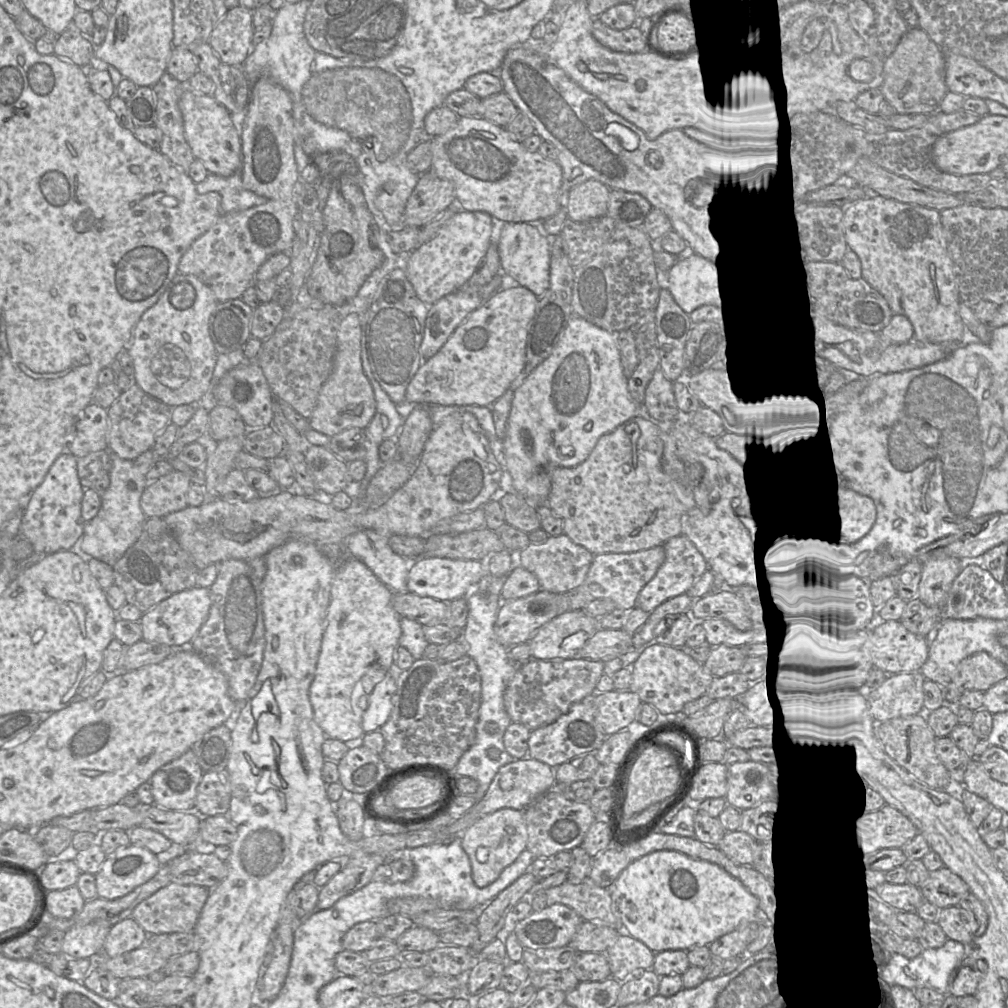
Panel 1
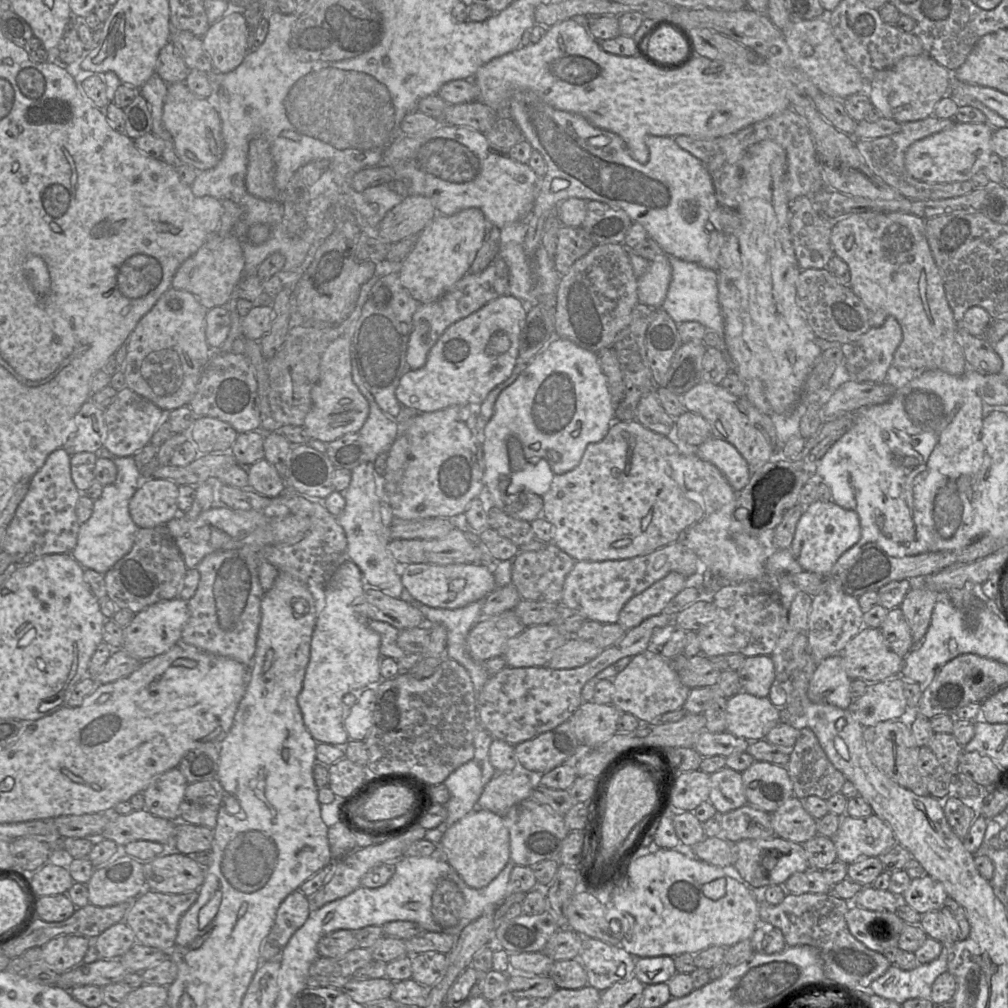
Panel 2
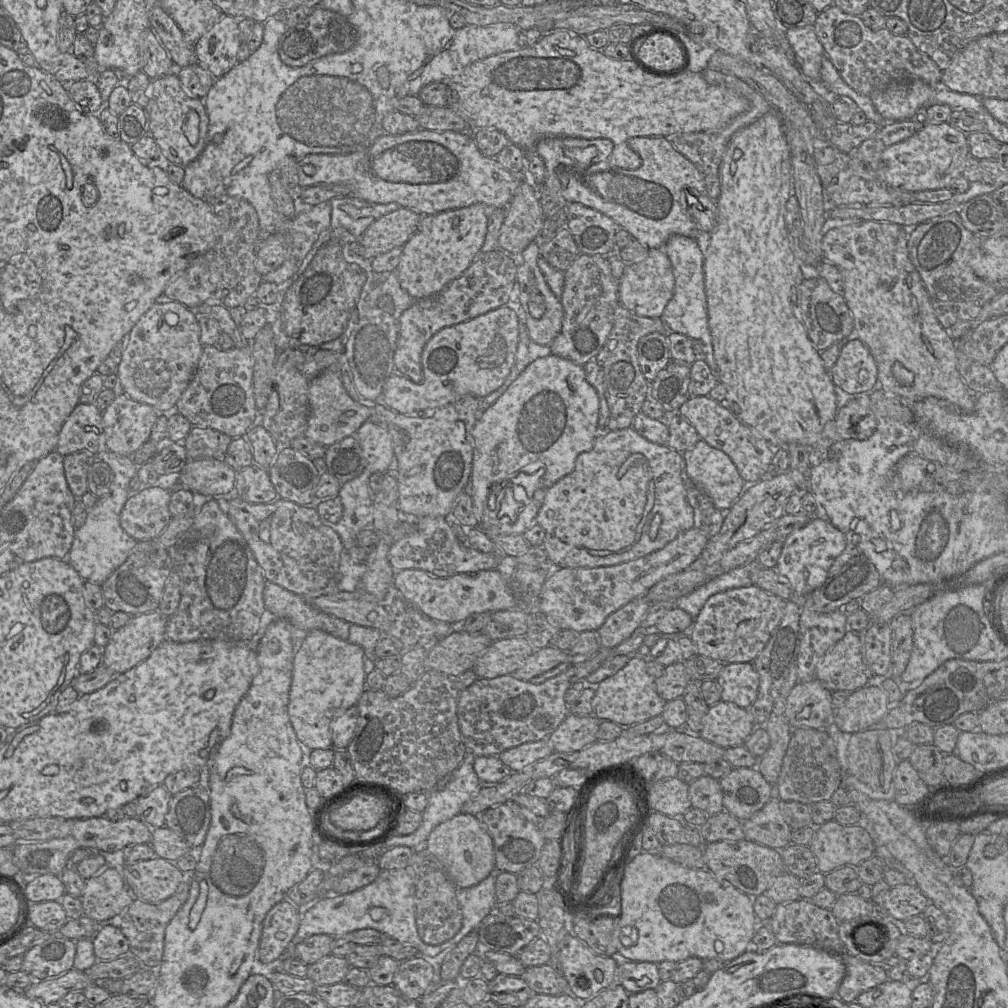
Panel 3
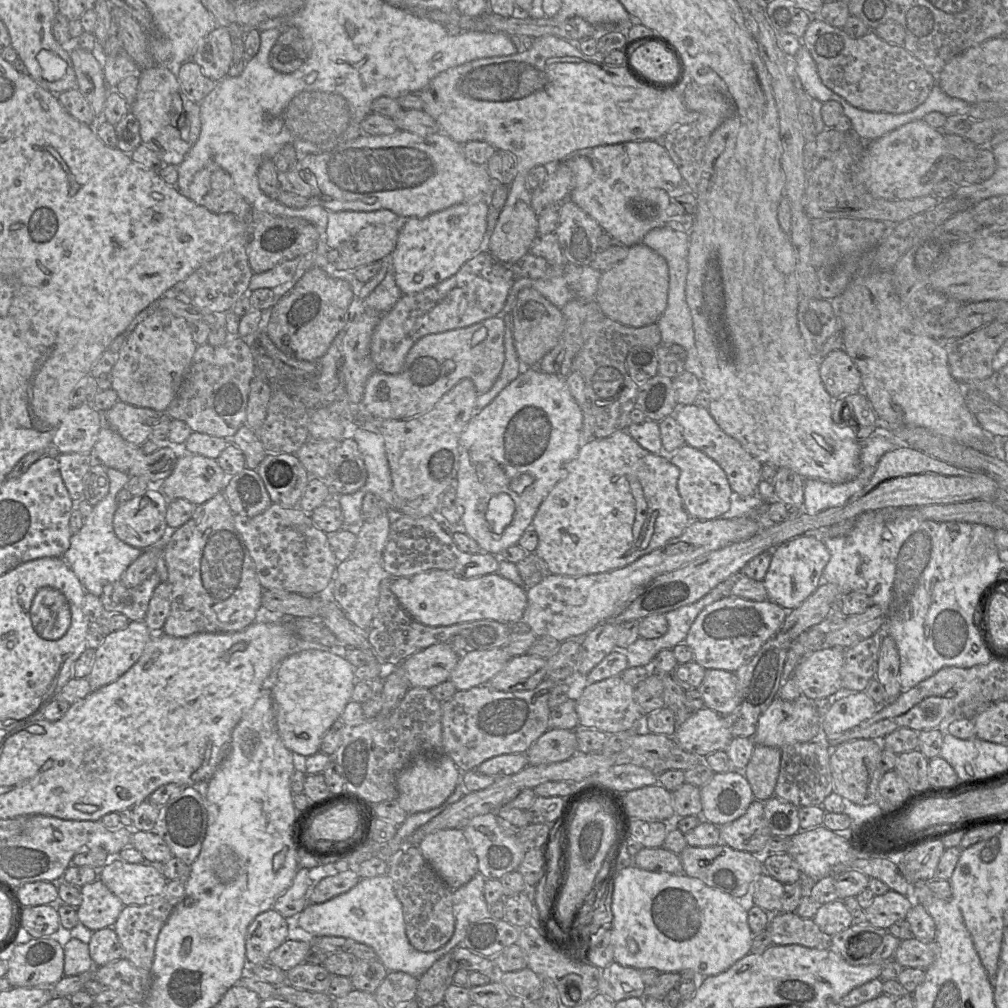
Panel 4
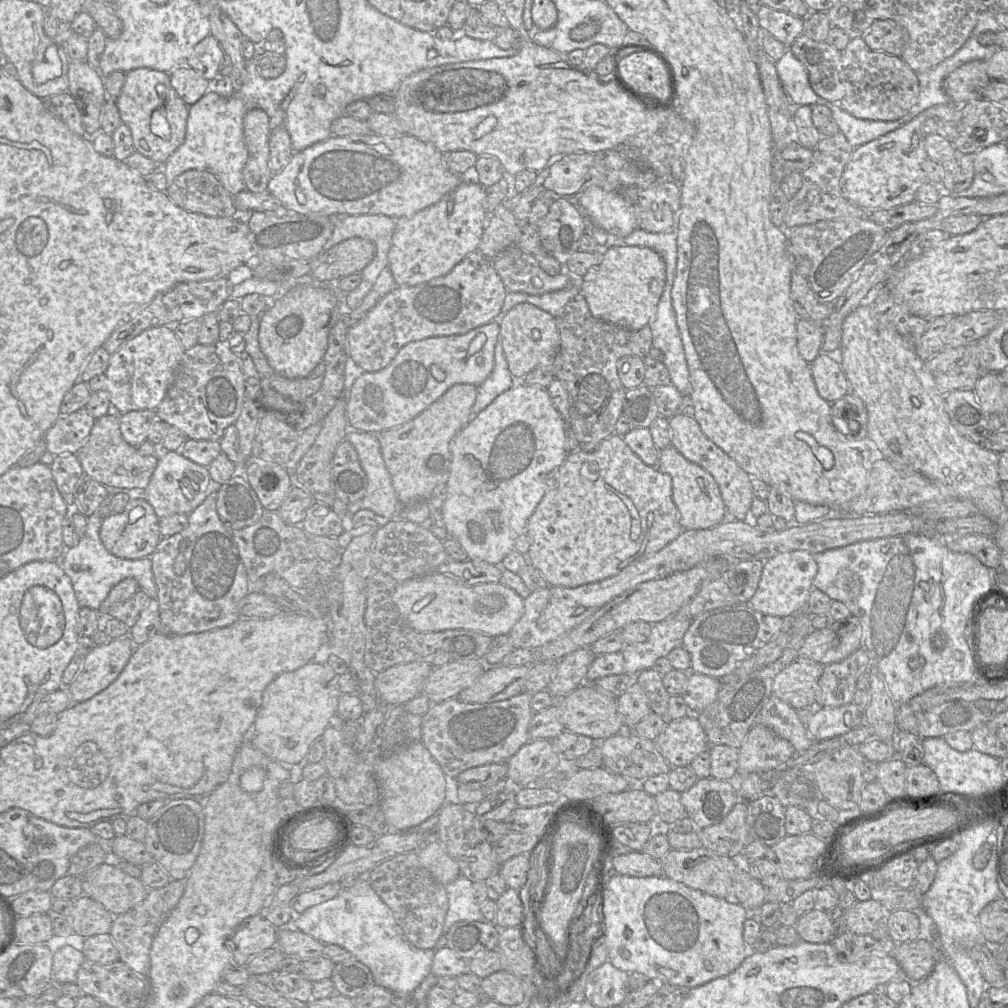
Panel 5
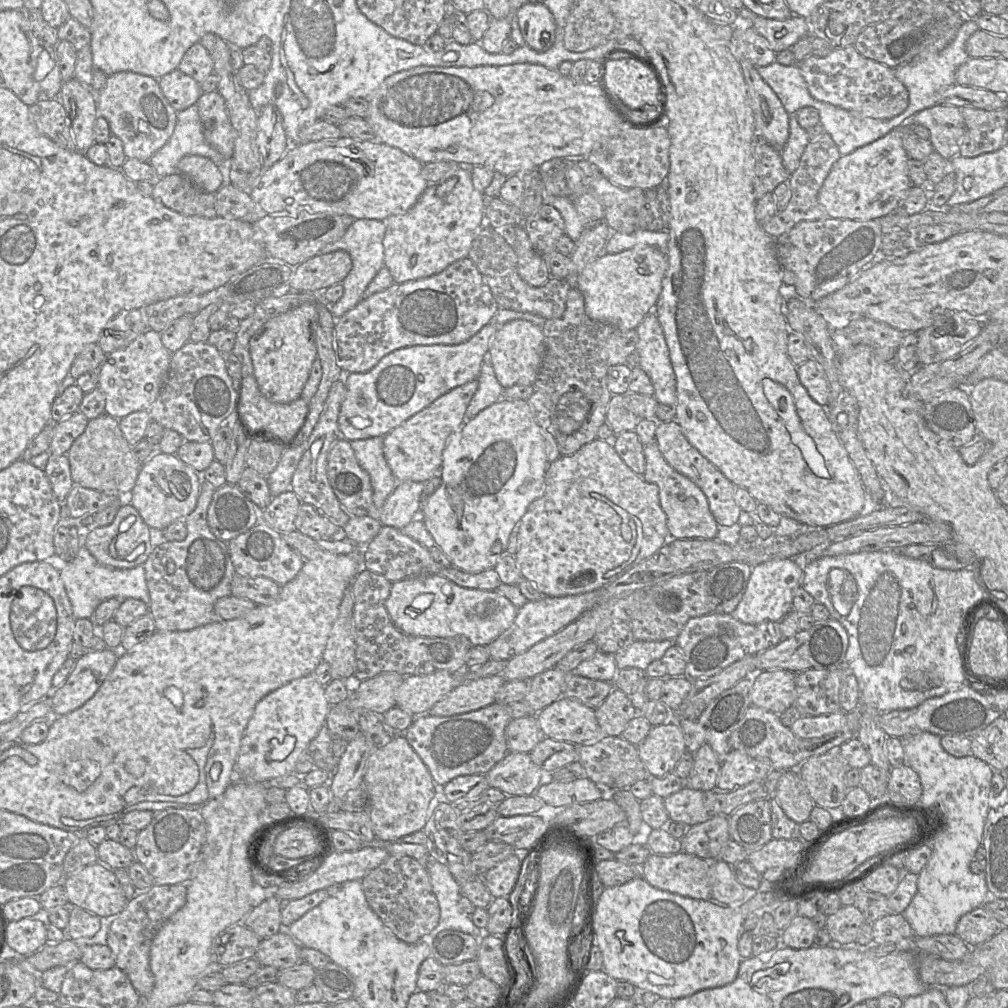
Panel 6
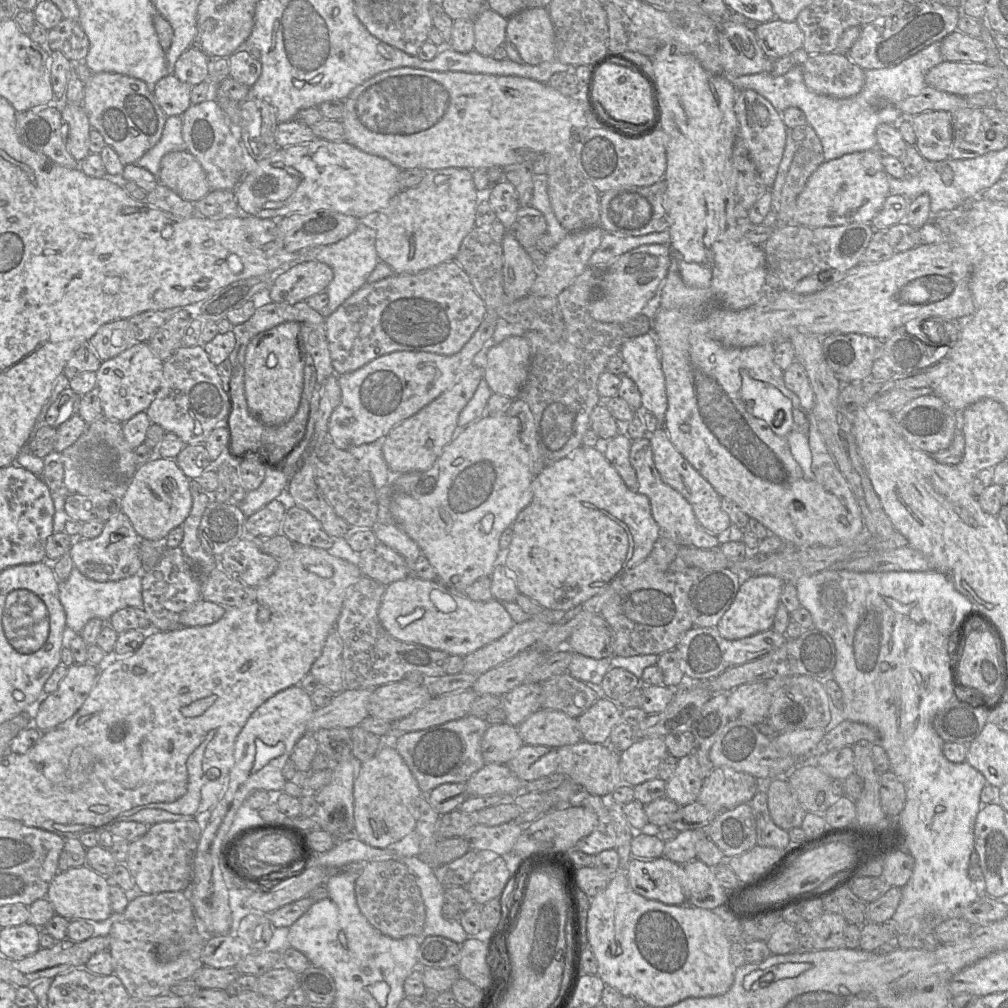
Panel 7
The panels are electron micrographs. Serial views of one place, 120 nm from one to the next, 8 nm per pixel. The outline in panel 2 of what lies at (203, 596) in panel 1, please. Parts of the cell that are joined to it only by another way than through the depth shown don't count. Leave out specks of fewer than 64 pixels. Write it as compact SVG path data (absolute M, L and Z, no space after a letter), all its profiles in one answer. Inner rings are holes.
M180 598L152 604L136 613L130 624L123 628L123 645L120 649L140 662L161 655L174 645L181 643L182 629L187 622L188 616L187 601Z

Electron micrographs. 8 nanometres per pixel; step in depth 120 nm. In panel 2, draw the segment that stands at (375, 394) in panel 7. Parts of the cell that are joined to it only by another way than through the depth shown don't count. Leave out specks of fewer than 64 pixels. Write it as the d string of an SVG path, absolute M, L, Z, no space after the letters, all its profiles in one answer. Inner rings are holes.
M506 294L452 324L429 351L425 365L402 376L396 390L397 400L402 406L425 413L452 406L482 404L493 389L511 376L517 364L520 334L526 321L527 309L523 301Z

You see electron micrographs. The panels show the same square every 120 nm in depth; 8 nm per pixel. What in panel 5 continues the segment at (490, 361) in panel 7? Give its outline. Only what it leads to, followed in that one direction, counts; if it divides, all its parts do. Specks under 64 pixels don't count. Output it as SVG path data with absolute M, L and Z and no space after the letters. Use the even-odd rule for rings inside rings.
M521 302L515 305L499 323L499 338L507 360L508 368L516 380L540 366L552 366L560 346L557 320L537 306Z

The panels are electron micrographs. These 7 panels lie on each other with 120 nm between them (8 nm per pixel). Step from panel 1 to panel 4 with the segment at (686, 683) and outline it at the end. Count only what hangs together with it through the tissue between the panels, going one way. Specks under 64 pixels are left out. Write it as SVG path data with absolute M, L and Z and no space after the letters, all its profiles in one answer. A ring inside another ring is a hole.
M620 675L587 685L575 700L578 726L596 729L607 734L623 732L634 727L646 716L635 701L634 687L625 683Z

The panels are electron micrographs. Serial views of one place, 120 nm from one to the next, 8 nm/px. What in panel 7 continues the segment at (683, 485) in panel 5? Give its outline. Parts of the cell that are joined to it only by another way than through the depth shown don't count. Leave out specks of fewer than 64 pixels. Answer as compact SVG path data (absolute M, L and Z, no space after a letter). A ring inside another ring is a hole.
M645 437L633 440L630 447L629 460L636 472L638 492L648 497L654 520L659 526L661 538L666 538L674 543L685 546L694 546L703 549L713 549L720 546L718 535L705 530L696 519L690 503L675 489L665 484L655 467L650 438Z

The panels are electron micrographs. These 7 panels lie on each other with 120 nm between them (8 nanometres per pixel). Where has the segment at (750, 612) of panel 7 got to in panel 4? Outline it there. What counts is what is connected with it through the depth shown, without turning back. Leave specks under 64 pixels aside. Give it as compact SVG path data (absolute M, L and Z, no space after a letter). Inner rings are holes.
M800 535L775 547L763 579L767 599L790 611L804 602L822 582L822 573L829 562L830 553L825 543L810 535Z

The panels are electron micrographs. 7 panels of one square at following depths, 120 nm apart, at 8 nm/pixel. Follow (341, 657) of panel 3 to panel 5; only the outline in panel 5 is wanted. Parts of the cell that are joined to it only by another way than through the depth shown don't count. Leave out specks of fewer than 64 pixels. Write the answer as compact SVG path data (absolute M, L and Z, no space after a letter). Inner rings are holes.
M309 662L297 670L279 674L265 688L262 703L249 733L247 742L267 757L282 764L297 764L305 761L310 745L319 738L331 718L336 714L338 700L342 693L338 689L339 676L326 663Z

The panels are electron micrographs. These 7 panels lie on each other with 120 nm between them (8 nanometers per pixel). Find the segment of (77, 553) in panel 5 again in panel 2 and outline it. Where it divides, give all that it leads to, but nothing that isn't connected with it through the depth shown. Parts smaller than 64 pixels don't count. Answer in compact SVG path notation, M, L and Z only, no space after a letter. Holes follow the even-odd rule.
M102 447L95 452L97 459L111 460L117 467L115 482L103 488L101 496L94 501L91 517L80 525L77 543L72 557L84 568L105 574L132 549L139 527L133 522L129 512L129 502L144 480L135 464L133 456L117 457Z

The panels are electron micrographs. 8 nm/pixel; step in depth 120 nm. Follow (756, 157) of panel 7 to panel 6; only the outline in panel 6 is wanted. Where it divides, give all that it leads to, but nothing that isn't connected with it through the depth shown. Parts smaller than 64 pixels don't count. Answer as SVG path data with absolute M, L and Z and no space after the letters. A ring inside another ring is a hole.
M747 59L739 60L739 63L753 111L756 135L782 152L789 138L790 114L776 93L762 79L757 67Z

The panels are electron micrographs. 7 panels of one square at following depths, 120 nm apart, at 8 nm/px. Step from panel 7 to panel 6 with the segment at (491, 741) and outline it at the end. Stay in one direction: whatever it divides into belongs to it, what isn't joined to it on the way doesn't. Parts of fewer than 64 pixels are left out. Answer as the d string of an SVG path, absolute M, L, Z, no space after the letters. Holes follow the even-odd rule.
M536 715L514 718L505 728L509 752L529 753L543 738Z

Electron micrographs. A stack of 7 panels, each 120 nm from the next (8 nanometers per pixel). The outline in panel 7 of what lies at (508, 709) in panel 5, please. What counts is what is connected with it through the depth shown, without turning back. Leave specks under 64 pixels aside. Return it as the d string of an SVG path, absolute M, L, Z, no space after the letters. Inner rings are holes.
M466 715L425 730L402 733L395 739L395 749L425 794L441 784L465 783L486 764L481 742L489 726L482 718Z

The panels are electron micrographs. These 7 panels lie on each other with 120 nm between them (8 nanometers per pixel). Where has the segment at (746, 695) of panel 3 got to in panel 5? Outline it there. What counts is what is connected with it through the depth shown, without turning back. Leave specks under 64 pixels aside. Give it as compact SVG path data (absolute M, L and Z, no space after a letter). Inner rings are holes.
M690 672L682 696L691 714L697 714L709 706L722 687L722 679Z

